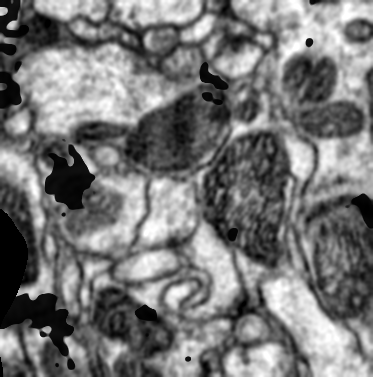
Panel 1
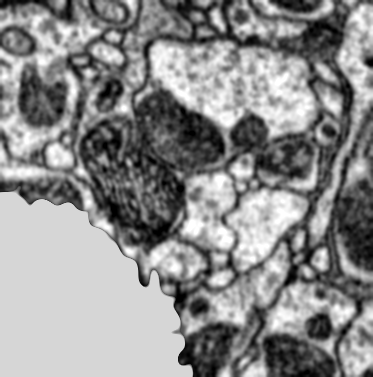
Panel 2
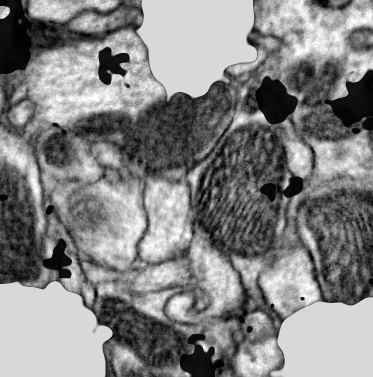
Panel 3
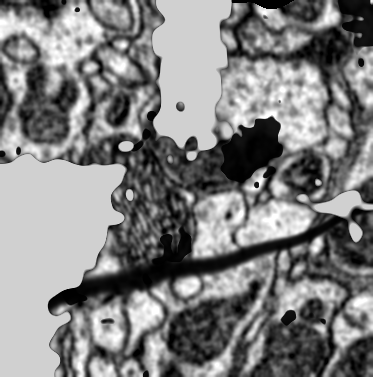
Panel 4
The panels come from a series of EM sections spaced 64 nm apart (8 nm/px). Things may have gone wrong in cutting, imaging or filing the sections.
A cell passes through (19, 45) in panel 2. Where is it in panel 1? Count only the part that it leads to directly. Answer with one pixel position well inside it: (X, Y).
(360, 31)

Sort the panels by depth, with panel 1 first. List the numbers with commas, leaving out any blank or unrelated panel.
1, 3, 4, 2

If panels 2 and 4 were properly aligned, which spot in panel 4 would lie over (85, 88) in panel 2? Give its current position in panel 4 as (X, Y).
(90, 100)

